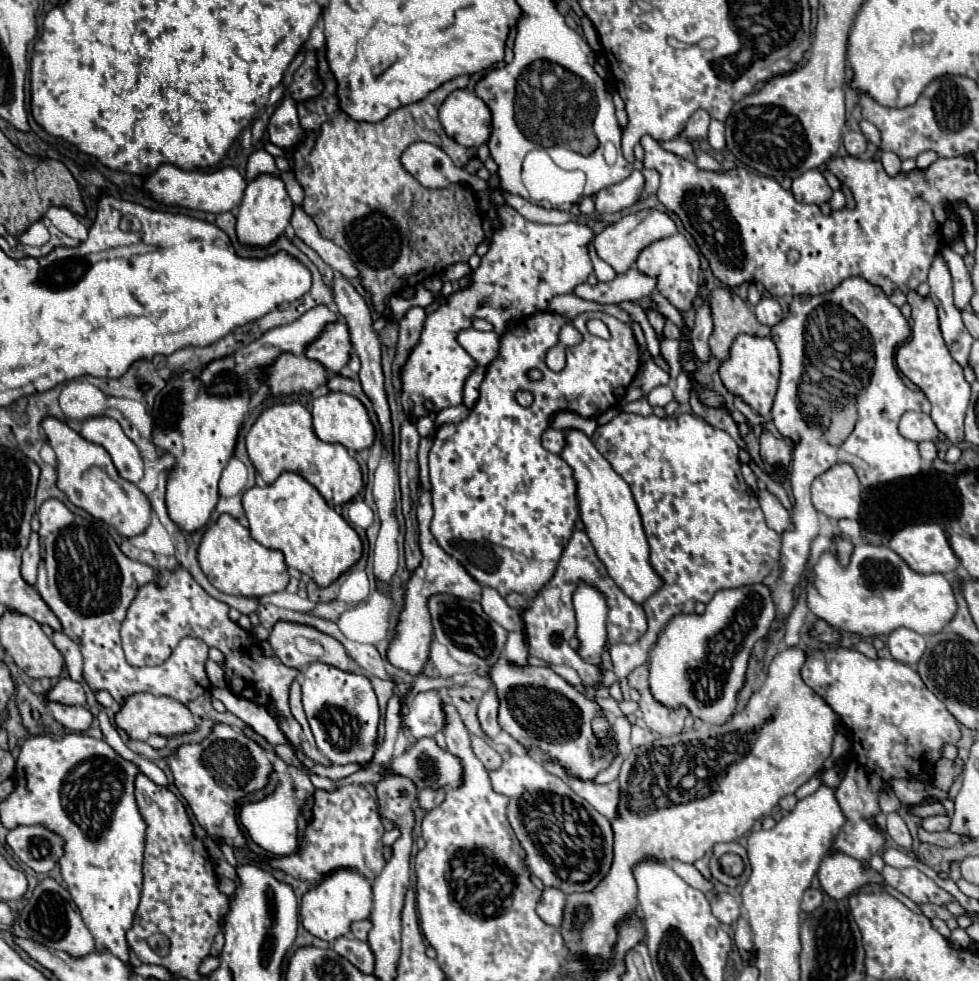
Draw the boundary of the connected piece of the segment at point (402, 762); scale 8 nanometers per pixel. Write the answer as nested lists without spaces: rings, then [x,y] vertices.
[[[421,738],[391,760],[391,772],[411,778],[417,788],[441,788],[459,786],[463,768],[459,758],[441,750],[433,738]]]

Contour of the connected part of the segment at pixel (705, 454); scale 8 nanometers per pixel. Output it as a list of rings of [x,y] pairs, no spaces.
[[[623,412],[609,424],[599,426],[591,436],[591,442],[613,466],[613,470],[631,486],[651,546],[651,564],[663,578],[663,588],[643,604],[649,630],[635,644],[615,644],[609,650],[609,656],[613,654],[613,672],[617,678],[625,678],[633,668],[647,662],[651,646],[657,642],[659,632],[673,616],[693,614],[695,604],[707,604],[717,590],[761,582],[779,562],[781,536],[765,526],[761,506],[743,482],[737,442],[725,430],[709,426],[695,414],[667,418],[657,418],[651,414],[643,418]]]

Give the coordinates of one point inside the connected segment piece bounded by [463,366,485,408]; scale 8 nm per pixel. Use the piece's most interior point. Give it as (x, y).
(471, 393)

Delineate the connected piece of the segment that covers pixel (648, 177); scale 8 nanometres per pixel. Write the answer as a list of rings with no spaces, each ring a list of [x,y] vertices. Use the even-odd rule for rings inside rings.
[[[643,168],[643,176],[645,176],[643,198],[647,198],[649,194],[657,192],[657,188],[659,188],[659,172],[657,170],[649,170],[649,168]]]

